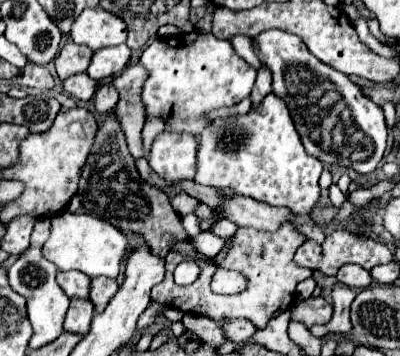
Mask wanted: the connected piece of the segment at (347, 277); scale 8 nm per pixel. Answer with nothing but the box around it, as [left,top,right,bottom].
[336,265,372,289]

